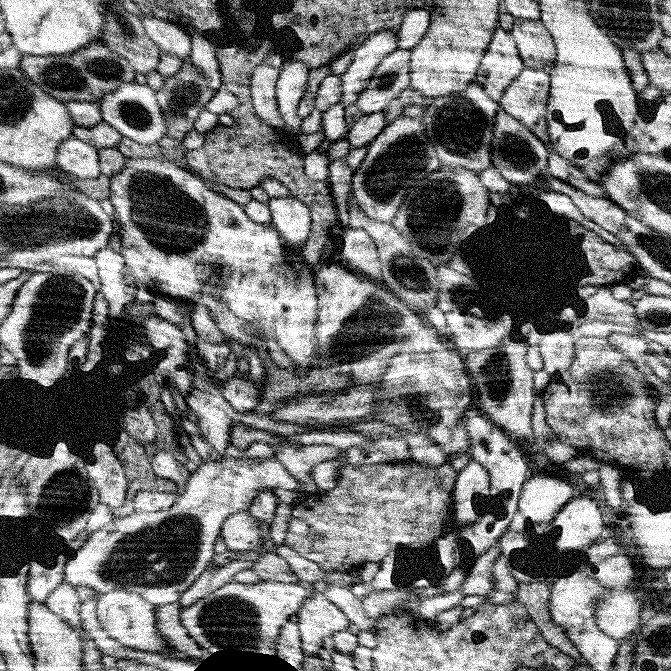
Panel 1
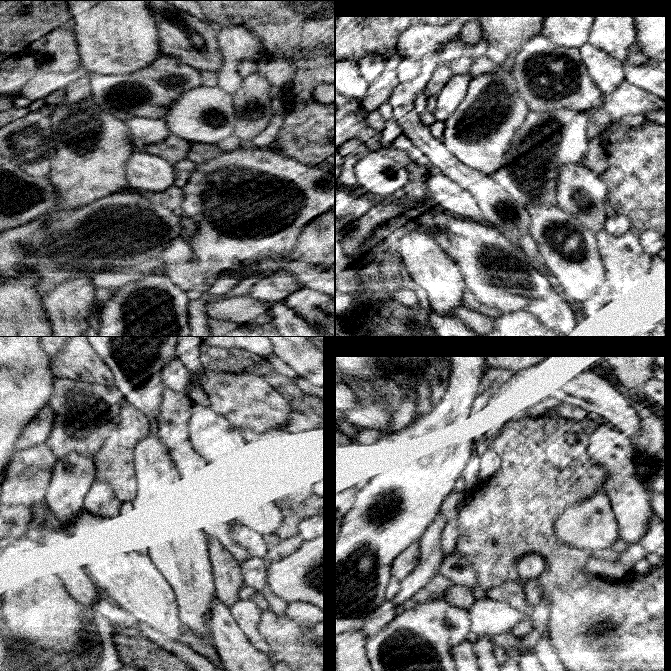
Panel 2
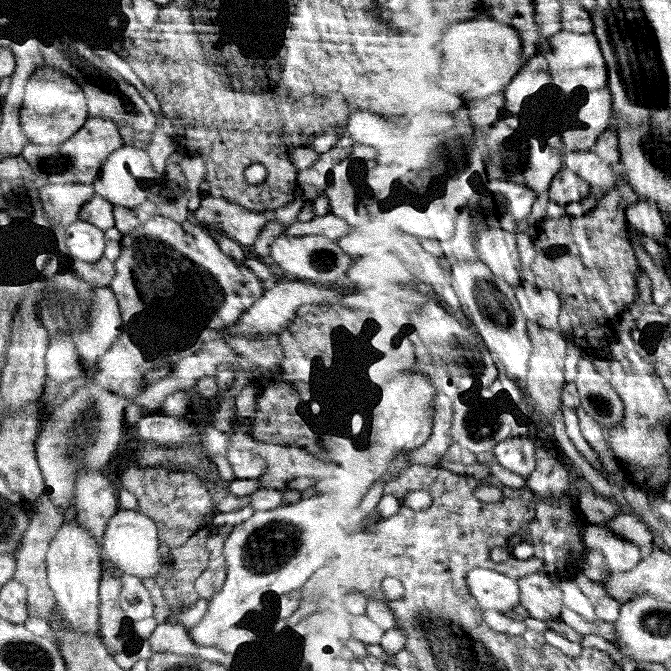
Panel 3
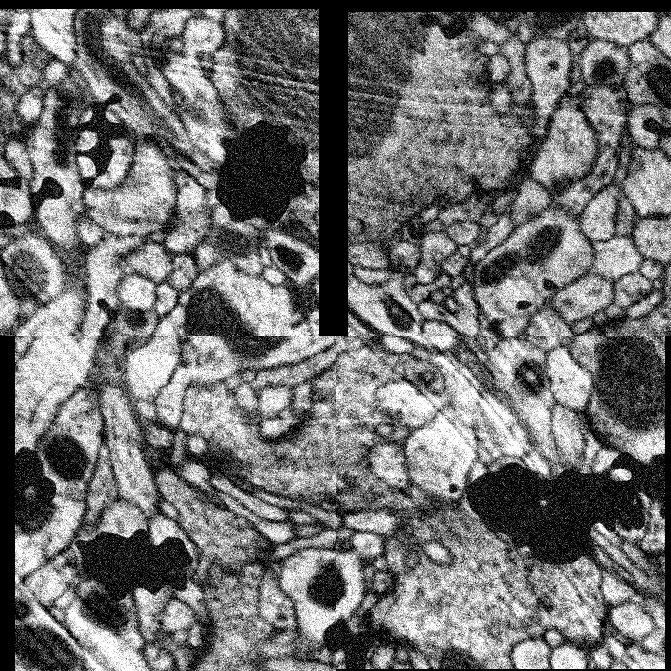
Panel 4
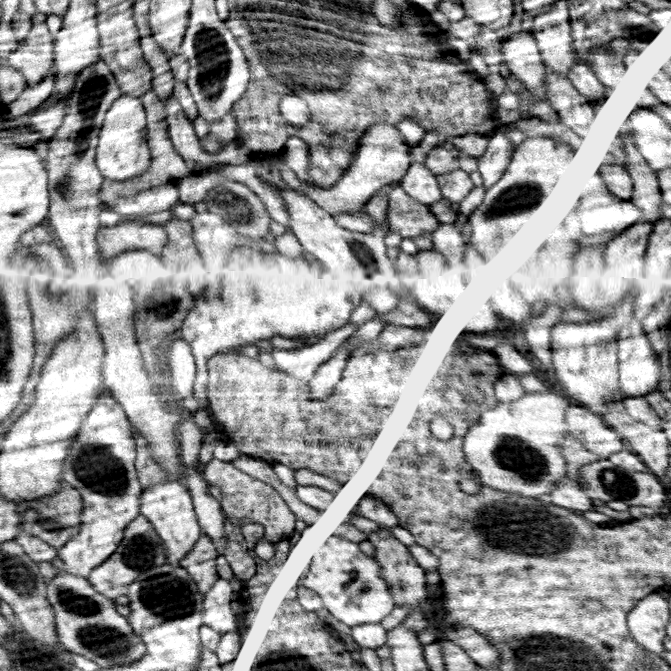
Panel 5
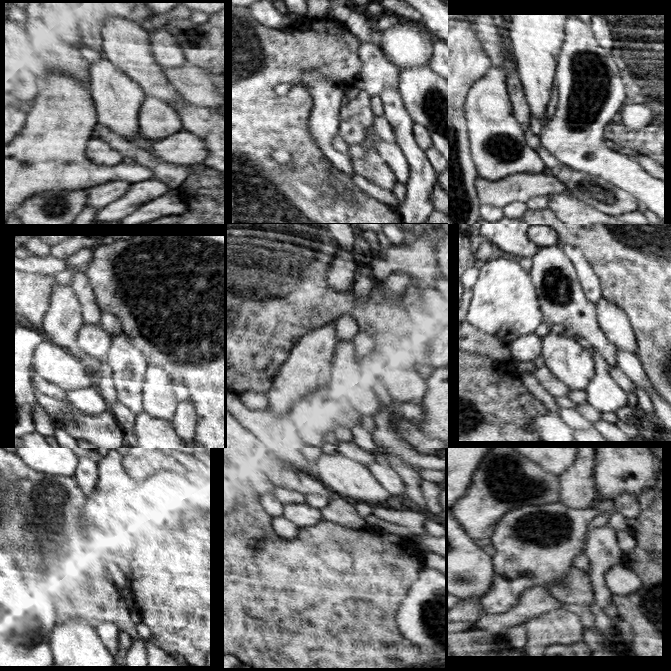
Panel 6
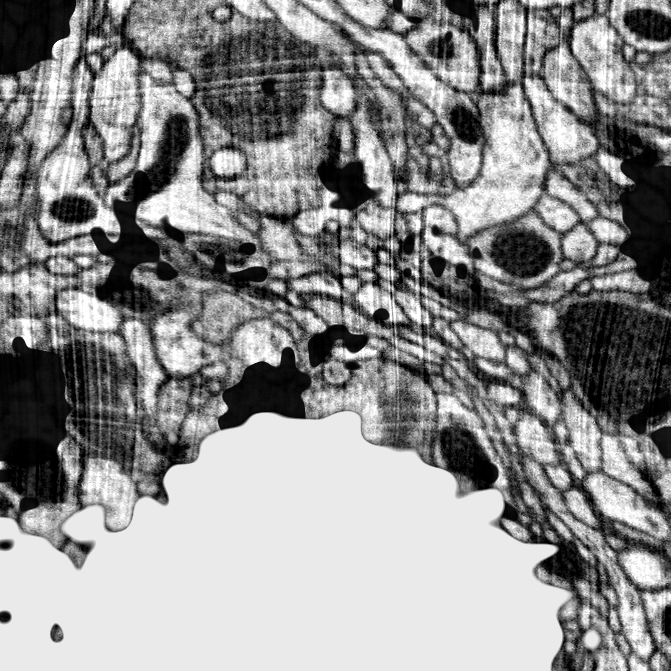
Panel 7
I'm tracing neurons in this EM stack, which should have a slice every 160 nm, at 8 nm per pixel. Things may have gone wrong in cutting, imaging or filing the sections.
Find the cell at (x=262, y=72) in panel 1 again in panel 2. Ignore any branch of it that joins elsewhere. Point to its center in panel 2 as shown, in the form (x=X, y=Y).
(x=345, y=77)

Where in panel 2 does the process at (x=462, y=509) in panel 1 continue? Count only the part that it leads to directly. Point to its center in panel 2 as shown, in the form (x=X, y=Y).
(x=629, y=498)

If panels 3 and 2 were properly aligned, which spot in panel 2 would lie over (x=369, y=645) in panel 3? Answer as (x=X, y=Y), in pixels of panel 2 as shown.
(x=490, y=622)

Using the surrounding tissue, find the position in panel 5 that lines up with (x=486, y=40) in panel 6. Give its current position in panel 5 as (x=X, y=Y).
(x=125, y=57)

